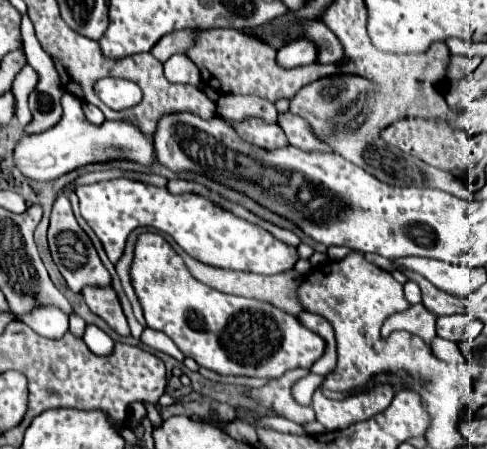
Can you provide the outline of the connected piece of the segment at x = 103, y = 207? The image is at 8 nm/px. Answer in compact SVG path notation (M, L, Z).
M113 179L99 181L93 185L81 185L75 193L81 203L83 219L101 239L113 263L121 259L127 237L137 227L153 227L159 233L171 235L177 245L185 249L185 253L193 255L193 259L219 269L275 275L293 269L299 259L297 247L285 245L259 225L255 225L255 231L255 227L251 227L251 223L247 223L245 219L195 193L171 195L165 187L155 187L131 179Z

